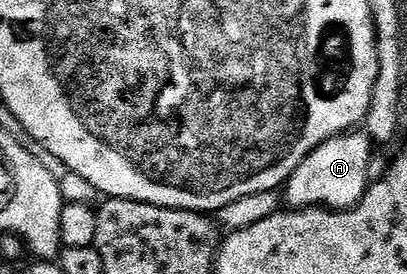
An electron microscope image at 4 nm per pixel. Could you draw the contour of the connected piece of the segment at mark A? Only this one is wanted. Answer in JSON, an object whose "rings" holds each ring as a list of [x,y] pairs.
{"rings":[[[354,129],[344,135],[336,135],[323,145],[319,145],[291,173],[291,177],[283,184],[283,203],[286,208],[300,209],[303,207],[323,207],[330,211],[348,211],[354,207],[366,191],[369,190],[371,176],[369,166],[373,163],[375,144],[364,130]]]}

